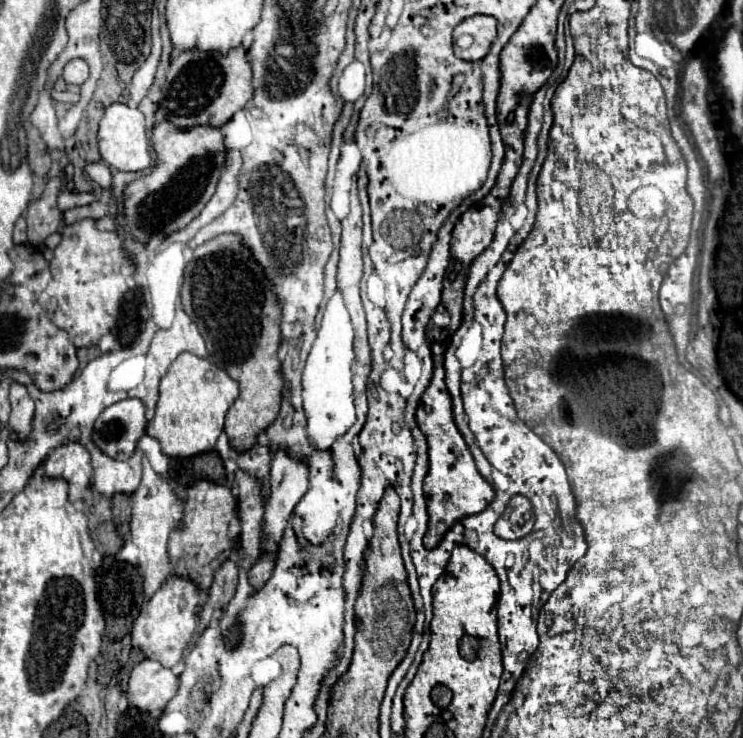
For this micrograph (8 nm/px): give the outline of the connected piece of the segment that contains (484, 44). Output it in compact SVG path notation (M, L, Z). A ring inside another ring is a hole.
M485 14L469 16L461 24L455 26L453 38L459 38L459 36L471 36L473 42L469 48L459 48L455 44L455 48L453 48L455 56L463 58L467 62L477 62L489 52L493 38L497 36L497 20L493 16L485 16Z

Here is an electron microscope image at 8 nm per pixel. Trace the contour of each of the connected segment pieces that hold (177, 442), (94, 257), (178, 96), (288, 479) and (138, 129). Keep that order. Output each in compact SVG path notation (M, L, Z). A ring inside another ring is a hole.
M183 352L161 378L155 416L147 424L147 434L157 438L163 454L171 458L189 458L211 452L223 432L225 414L239 396L239 384L207 358Z
M79 220L71 226L65 226L63 240L55 248L55 258L51 260L51 274L53 282L49 284L47 298L57 298L57 310L53 314L53 324L63 328L69 334L69 340L77 348L89 348L99 342L101 336L105 336L117 322L119 316L119 304L127 286L127 276L131 276L135 270L135 264L127 260L127 254L121 250L121 238L117 232L101 232L95 228L95 220ZM121 262L121 272L115 272L115 266Z
M241 46L229 50L225 56L201 50L173 52L169 72L161 88L163 102L159 102L159 110L163 110L165 120L175 124L177 128L223 126L253 98L251 76L251 62Z
M277 450L273 454L273 464L271 464L271 496L265 502L265 514L263 514L263 522L261 522L261 556L259 556L259 560L255 560L255 564L247 572L249 584L255 590L263 588L263 584L273 574L275 558L277 558L277 550L279 550L279 542L283 538L283 530L285 530L285 526L289 522L289 516L293 514L293 508L297 506L297 502L307 492L307 484L309 484L307 466L303 462L299 462L299 460L289 458L283 450Z
M111 104L105 108L105 114L99 122L97 130L99 154L113 168L123 172L137 172L151 166L151 142L145 134L145 118L143 114L127 104Z

